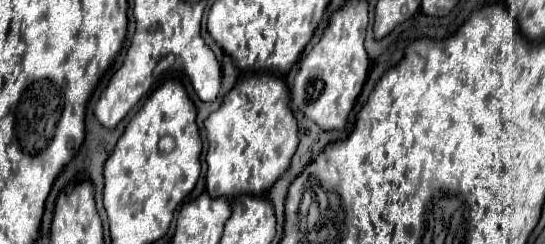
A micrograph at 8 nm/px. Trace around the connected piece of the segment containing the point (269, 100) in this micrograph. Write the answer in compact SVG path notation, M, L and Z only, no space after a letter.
M273 73L245 75L223 99L221 107L205 121L209 137L207 153L207 193L211 197L237 197L243 193L265 195L273 183L287 171L291 157L299 145L297 121L289 107L289 89L281 77Z

